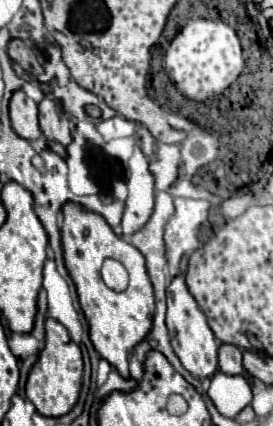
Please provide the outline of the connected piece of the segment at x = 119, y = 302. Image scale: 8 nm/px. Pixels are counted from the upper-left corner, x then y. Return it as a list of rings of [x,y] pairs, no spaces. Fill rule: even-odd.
[[[67,203],[63,209],[63,225],[61,225],[61,243],[63,243],[63,259],[65,267],[77,287],[81,309],[89,321],[89,337],[97,353],[109,361],[123,379],[129,379],[129,353],[133,353],[135,345],[139,345],[153,325],[153,285],[149,281],[145,269],[145,257],[131,243],[125,243],[121,237],[113,233],[107,221],[97,215],[83,211],[75,203]],[[89,231],[89,235],[85,235]],[[111,257],[125,265],[129,273],[129,287],[121,293],[111,291],[101,279],[101,265]]]

